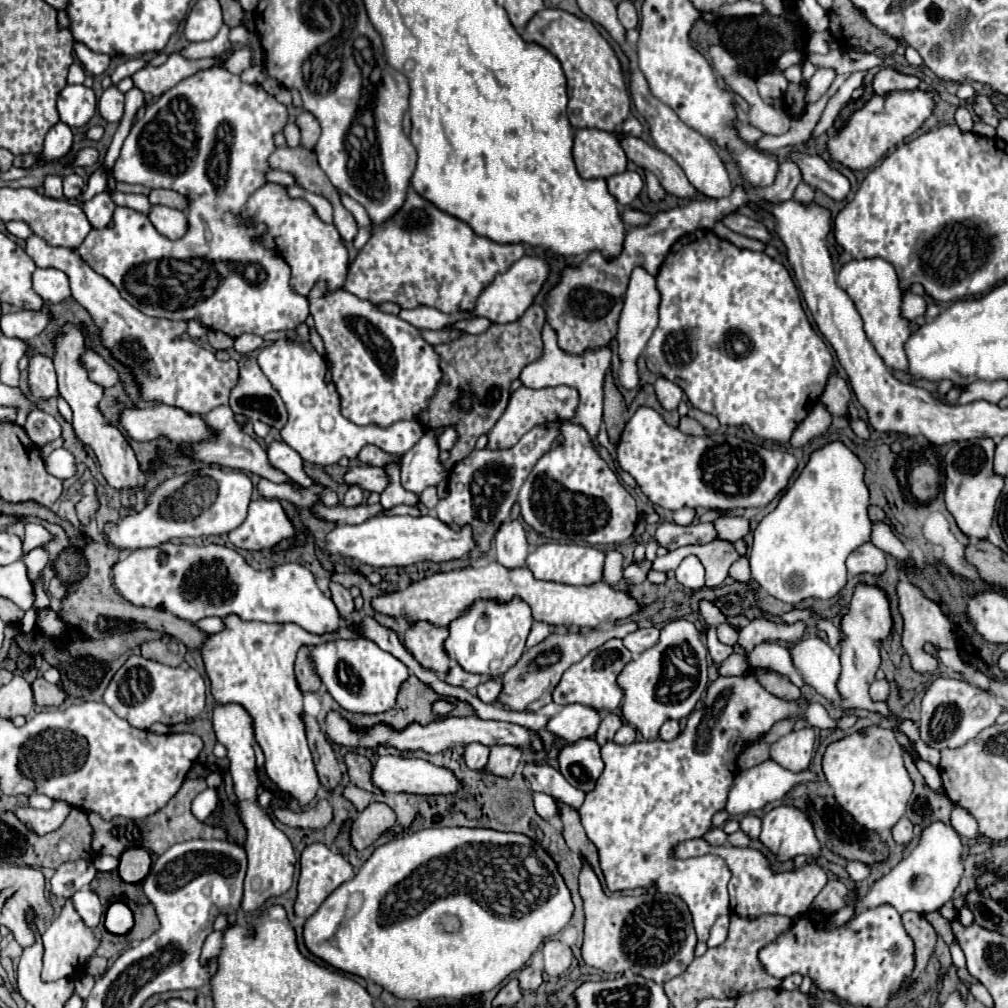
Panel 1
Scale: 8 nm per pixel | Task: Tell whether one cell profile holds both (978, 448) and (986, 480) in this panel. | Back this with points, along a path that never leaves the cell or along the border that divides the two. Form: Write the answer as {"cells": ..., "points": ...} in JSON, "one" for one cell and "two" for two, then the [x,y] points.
{"cells":"one","points":[[985,471]]}

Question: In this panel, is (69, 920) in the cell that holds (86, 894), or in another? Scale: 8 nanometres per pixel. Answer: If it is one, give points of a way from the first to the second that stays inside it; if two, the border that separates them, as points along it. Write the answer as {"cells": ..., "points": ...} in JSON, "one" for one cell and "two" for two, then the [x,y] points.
{"cells":"two","points":[[72,898],[75,909],[79,914],[79,917],[81,917],[81,919],[84,921],[84,924],[88,926],[88,929],[92,929],[96,933]]}

